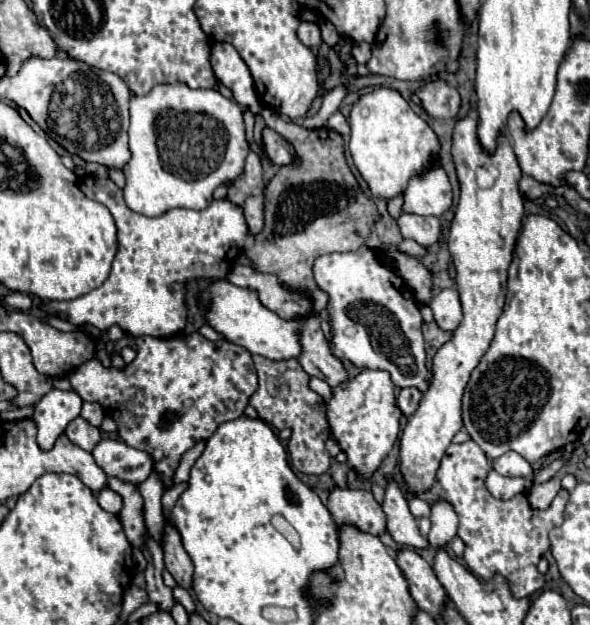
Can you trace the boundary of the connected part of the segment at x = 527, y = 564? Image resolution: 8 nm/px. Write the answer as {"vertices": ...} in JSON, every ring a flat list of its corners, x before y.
{"vertices":[[473,442,451,444,445,450,435,484,431,490,417,494,423,500,449,500,459,516,457,536,465,542,465,564,483,580,493,574,503,574,511,584,515,598,525,598,543,588,545,578,537,570,537,562,549,550,549,530,563,522,567,490,559,490,547,510,537,510,529,504,527,494,517,494,511,500,497,500,485,488,485,476,489,472,489,460,485,452]]}

